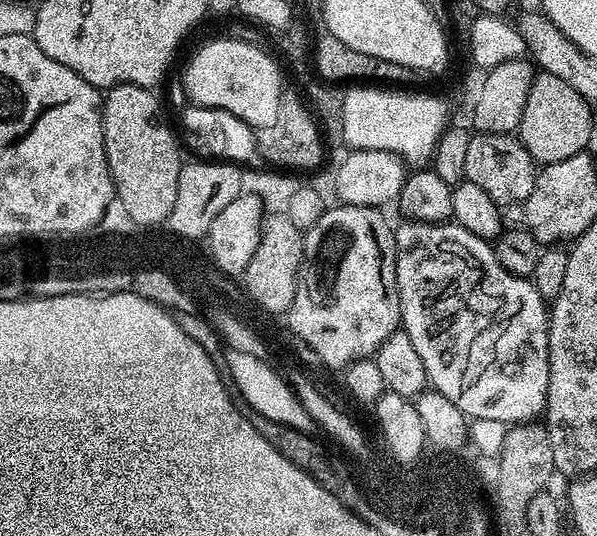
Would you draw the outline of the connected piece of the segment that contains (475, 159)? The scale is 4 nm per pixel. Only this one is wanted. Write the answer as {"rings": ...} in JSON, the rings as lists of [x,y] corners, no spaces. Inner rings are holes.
{"rings":[[[479,132],[472,134],[470,149],[466,151],[465,179],[478,184],[478,188],[482,188],[482,192],[486,192],[486,196],[490,196],[490,200],[494,200],[497,206],[507,208],[507,206],[514,205],[515,202],[517,205],[527,200],[536,183],[537,173],[538,163],[532,159],[530,152],[526,152],[519,137],[512,134],[481,134]]]}

